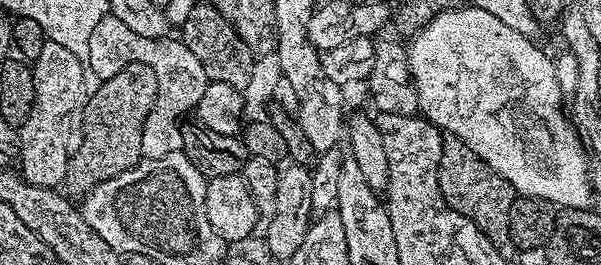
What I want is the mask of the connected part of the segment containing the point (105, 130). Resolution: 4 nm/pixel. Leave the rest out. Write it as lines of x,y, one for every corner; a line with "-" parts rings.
128,63
128,67
116,71
116,75
105,78
93,92
85,98
80,109
82,142
79,145
77,142
70,154
64,182
65,192
74,199
85,197
100,183
134,168
143,160
144,127
149,122
154,100
158,98
156,71
152,71
148,63

